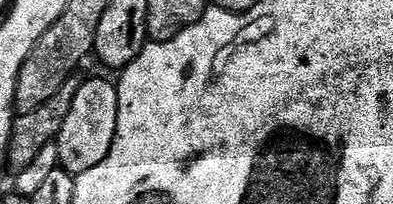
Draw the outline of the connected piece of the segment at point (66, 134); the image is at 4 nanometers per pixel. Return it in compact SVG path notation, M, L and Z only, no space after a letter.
M85 78L76 91L70 117L66 119L66 125L62 125L60 134L54 140L60 150L60 166L70 174L78 176L86 173L86 169L94 169L94 165L102 165L102 161L106 161L106 153L110 153L114 145L119 112L119 86L113 80L111 83L108 79Z

